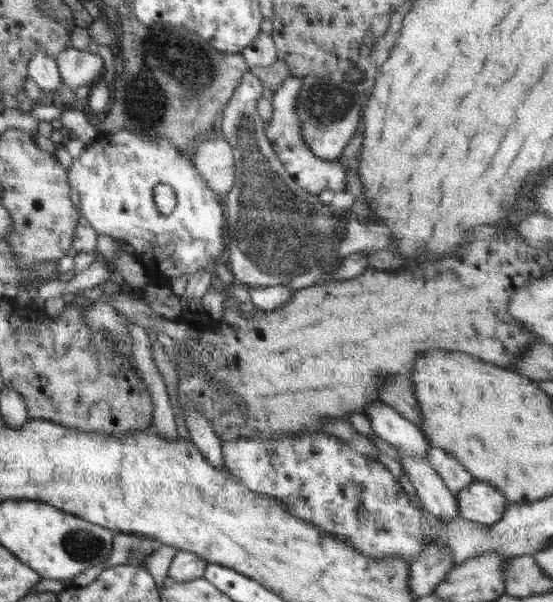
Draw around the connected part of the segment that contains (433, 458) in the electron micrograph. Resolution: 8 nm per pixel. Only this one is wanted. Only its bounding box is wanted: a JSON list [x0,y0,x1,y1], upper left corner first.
[426,448,476,494]

